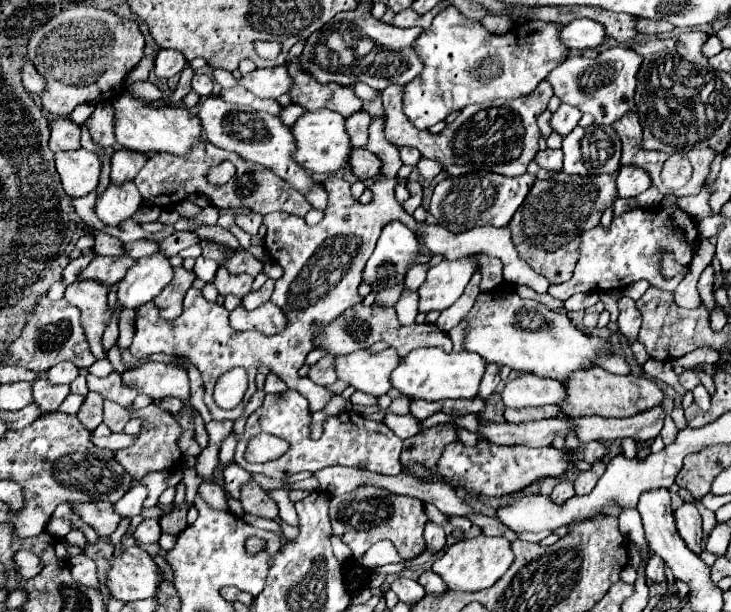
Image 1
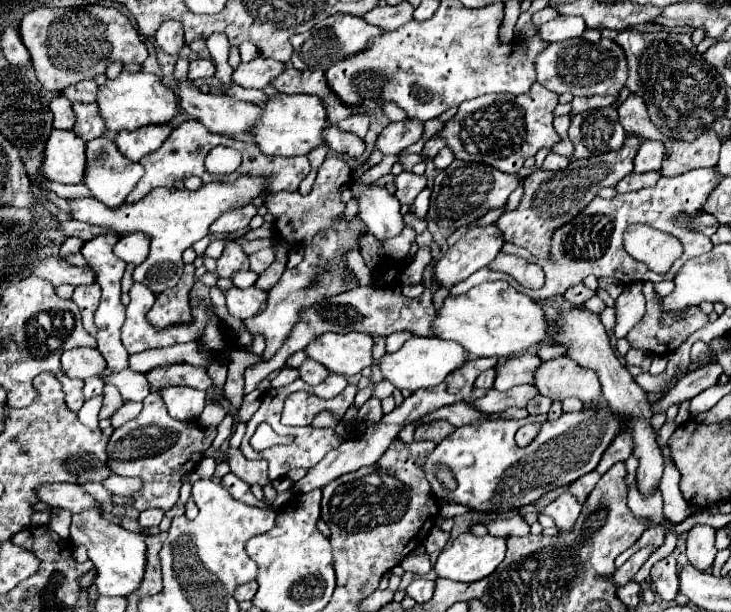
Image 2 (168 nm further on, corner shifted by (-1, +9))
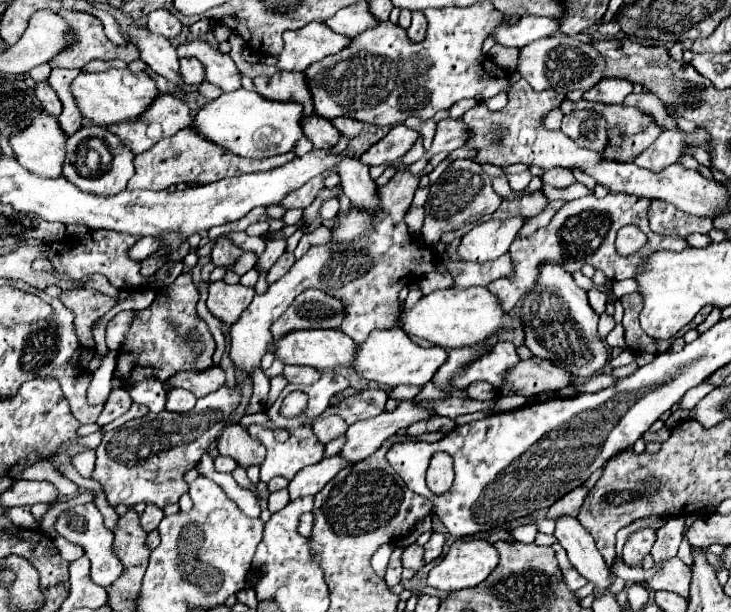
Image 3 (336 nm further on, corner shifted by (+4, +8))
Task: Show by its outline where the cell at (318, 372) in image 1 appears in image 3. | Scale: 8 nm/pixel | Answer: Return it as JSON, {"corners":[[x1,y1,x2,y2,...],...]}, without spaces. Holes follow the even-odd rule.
{"corners":[[284,366,282,374,292,384,314,384,320,380,320,372,310,366]]}

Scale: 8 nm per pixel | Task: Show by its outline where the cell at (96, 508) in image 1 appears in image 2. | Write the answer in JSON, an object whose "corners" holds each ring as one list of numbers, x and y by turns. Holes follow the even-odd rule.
{"corners":[[43,483,35,487,35,495,41,503,49,507,69,509,71,513,79,513,87,507,99,505,89,493,83,491,81,485,67,485,67,483]]}

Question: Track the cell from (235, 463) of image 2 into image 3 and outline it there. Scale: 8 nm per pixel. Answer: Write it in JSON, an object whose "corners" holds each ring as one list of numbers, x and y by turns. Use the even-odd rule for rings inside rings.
{"corners":[[236,422,228,424,224,432,218,438,218,452,220,456,230,456,238,462,238,466,248,468,248,466,260,466,266,454,266,448,248,436,244,428,240,428]]}

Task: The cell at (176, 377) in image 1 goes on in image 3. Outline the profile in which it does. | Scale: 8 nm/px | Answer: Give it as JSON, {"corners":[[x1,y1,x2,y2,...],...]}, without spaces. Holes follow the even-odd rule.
{"corners":[[218,366,206,368,202,372,176,372,170,378,170,386,186,388,194,392,196,398,218,390,224,384,224,372]]}

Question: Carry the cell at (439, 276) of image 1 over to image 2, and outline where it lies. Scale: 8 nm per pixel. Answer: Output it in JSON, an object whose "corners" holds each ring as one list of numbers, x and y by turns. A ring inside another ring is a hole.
{"corners":[[497,225,469,229,455,245,447,249,437,263,437,279,441,287,453,287,481,267,487,267,503,247,503,233]]}

